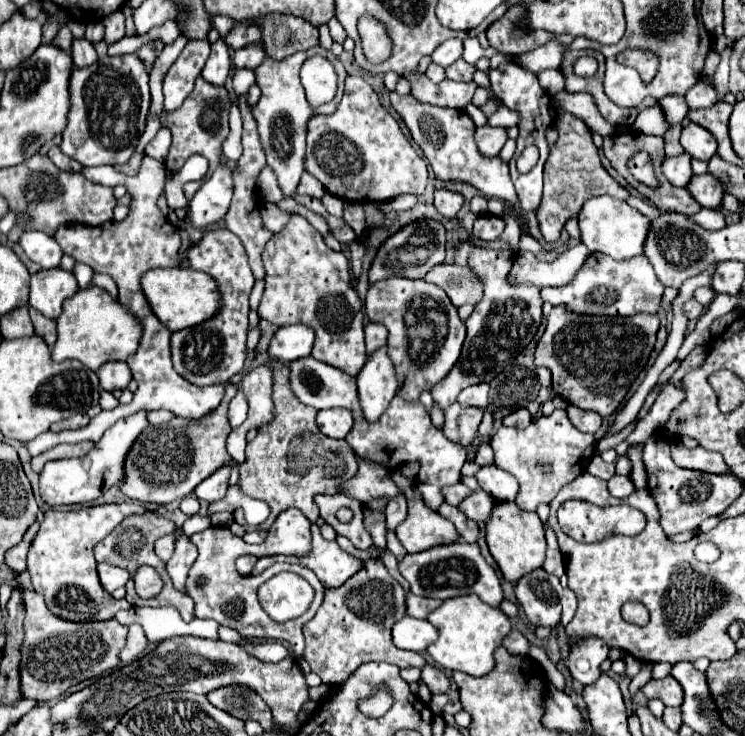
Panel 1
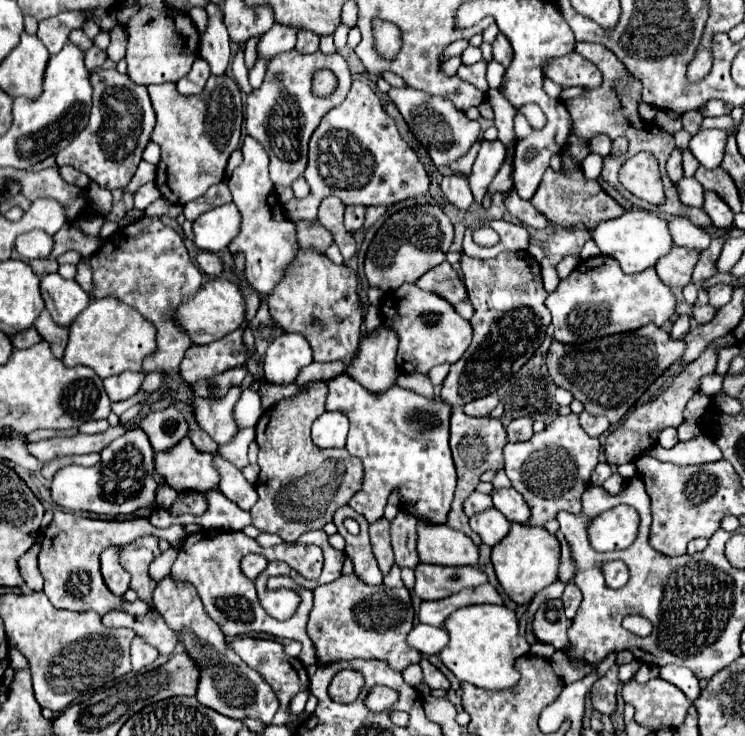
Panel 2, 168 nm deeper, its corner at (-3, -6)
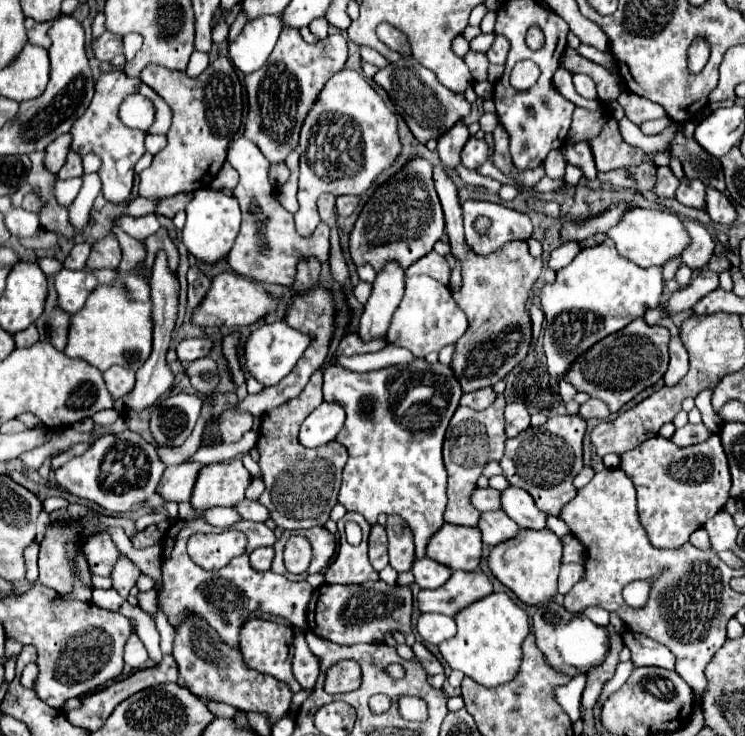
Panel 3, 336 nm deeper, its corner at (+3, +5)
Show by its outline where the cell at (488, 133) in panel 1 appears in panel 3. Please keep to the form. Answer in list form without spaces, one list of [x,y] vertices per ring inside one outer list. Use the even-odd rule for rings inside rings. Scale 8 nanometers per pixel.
[[[470,137],[468,143],[464,145],[462,149],[462,165],[466,169],[472,169],[476,171],[490,155],[490,147],[484,139],[478,139],[478,137]]]

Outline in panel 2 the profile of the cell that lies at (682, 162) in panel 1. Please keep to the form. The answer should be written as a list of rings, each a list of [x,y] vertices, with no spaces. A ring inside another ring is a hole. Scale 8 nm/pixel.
[[[682,178],[682,182],[678,184],[678,196],[686,206],[702,208],[704,204],[704,188],[696,178]]]

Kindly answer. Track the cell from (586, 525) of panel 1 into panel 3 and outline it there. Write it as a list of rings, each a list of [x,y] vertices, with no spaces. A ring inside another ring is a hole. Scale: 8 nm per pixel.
[[[556,415],[540,427],[528,427],[514,439],[506,439],[506,453],[500,461],[504,477],[510,485],[528,491],[538,509],[548,515],[558,515],[562,505],[576,497],[574,477],[584,467],[582,439],[586,433],[586,421],[578,415]]]

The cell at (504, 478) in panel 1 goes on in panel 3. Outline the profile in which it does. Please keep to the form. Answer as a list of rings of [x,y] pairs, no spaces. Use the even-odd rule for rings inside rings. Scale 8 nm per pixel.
[[[506,487],[500,493],[502,509],[508,513],[510,519],[514,519],[522,529],[542,529],[546,527],[546,513],[542,513],[534,499],[520,487]]]

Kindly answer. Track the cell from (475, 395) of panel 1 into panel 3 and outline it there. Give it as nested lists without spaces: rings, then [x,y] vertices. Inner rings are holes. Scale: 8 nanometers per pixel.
[[[486,387],[486,389],[478,389],[474,393],[464,393],[462,399],[460,399],[460,405],[466,405],[466,407],[472,407],[476,411],[482,411],[486,407],[490,407],[494,403],[496,395],[492,391],[492,387]]]

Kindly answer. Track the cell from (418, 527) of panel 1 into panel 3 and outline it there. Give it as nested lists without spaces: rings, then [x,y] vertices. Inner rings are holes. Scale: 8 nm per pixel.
[[[444,523],[428,541],[426,555],[450,569],[474,571],[482,555],[482,539],[476,527]]]

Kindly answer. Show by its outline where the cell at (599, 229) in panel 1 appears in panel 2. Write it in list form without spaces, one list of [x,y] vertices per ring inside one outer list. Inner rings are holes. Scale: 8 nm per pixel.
[[[632,210],[614,220],[600,222],[594,228],[594,242],[598,244],[602,254],[616,258],[626,274],[636,274],[644,272],[646,268],[654,268],[656,262],[666,256],[674,246],[674,240],[668,232],[668,220],[646,210]]]

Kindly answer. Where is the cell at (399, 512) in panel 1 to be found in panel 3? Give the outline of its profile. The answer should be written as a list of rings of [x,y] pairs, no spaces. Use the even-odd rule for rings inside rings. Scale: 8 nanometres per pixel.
[[[390,515],[386,521],[386,533],[390,543],[390,565],[396,571],[410,571],[416,559],[416,547],[412,531],[400,515]]]

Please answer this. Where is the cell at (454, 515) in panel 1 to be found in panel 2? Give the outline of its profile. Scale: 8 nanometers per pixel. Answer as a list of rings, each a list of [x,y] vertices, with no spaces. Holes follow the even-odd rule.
[[[462,408],[452,410],[452,428],[450,428],[450,448],[458,472],[458,486],[456,486],[456,496],[452,502],[452,510],[448,514],[448,526],[454,530],[464,532],[468,538],[472,538],[474,544],[480,544],[480,536],[470,528],[468,516],[462,510],[462,502],[476,490],[480,484],[480,474],[486,470],[500,470],[504,468],[504,458],[502,458],[502,448],[508,444],[506,440],[506,428],[498,418],[472,418],[462,412]]]

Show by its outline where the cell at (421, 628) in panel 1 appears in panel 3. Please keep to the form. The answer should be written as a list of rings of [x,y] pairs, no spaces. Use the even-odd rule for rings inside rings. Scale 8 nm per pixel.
[[[422,613],[416,621],[416,633],[432,645],[438,645],[456,633],[456,623],[452,617],[438,613]]]

